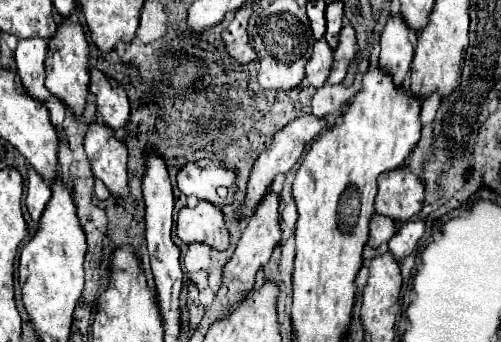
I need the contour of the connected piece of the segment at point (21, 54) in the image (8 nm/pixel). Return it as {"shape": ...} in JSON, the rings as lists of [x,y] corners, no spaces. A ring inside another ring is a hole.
{"shape":[[[26,38],[18,40],[16,46],[16,70],[24,88],[40,102],[46,102],[52,94],[44,86],[44,58],[46,58],[46,40]]]}

